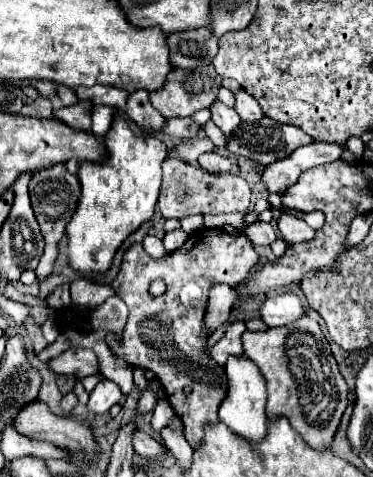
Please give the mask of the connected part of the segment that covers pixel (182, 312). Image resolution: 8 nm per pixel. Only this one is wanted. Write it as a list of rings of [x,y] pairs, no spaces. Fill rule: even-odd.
[[[204,227],[194,231],[184,247],[174,253],[166,253],[162,259],[150,257],[142,243],[132,245],[124,253],[116,279],[110,283],[116,295],[130,309],[130,315],[122,335],[122,345],[118,345],[119,340],[113,333],[108,334],[106,345],[128,365],[148,369],[158,377],[192,447],[198,447],[200,439],[204,439],[204,423],[218,421],[218,407],[228,391],[224,369],[214,365],[206,353],[208,335],[204,335],[202,313],[208,301],[208,291],[216,283],[238,287],[256,263],[258,253],[248,237],[232,237],[224,229]],[[154,279],[162,279],[166,283],[166,291],[160,297],[148,293]],[[186,385],[192,387],[192,395],[184,395]]]

